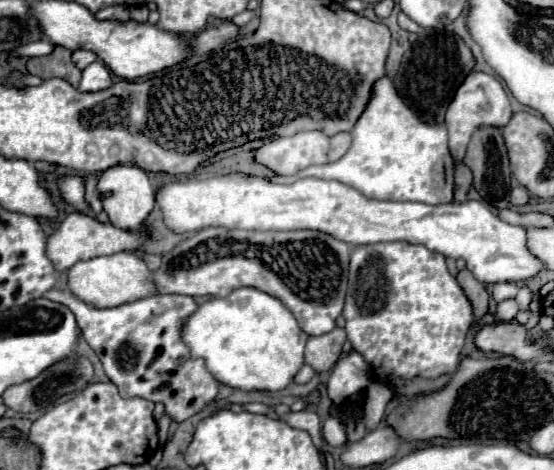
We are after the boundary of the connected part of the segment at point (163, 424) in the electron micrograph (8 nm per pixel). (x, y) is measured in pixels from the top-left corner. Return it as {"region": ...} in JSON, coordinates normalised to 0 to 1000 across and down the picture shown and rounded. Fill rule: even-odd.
{"region":[[[298,879],[283,894],[287,953],[292,953],[303,938],[303,915],[309,898],[310,894]]]}

